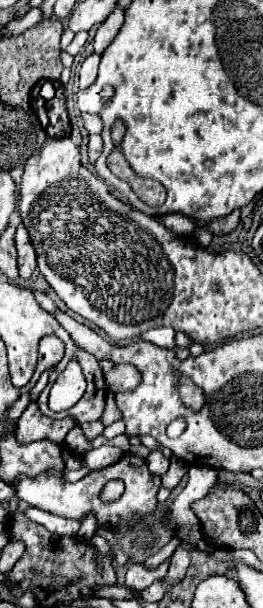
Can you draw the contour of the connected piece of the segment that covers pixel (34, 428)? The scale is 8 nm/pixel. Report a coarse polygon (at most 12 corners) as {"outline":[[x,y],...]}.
{"outline":[[32,403],[18,421],[16,441],[62,445],[72,419],[54,421]]}

